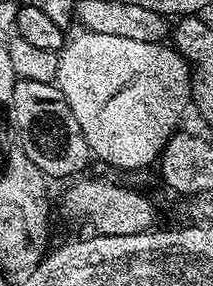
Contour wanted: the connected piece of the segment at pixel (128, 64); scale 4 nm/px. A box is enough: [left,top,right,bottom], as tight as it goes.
[55,32,192,170]

